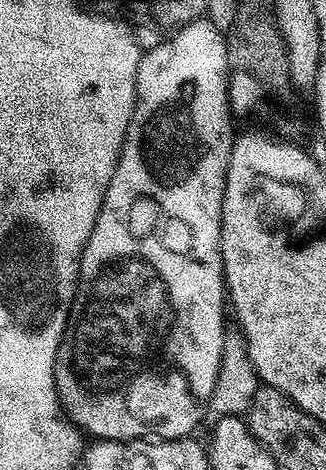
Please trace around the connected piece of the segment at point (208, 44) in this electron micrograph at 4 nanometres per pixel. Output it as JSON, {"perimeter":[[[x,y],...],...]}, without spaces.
{"perimeter":[[[196,20],[196,21],[194,21],[194,22],[189,22],[189,23],[187,23],[187,25],[185,25],[185,26],[180,26],[180,27],[178,27],[178,29],[176,29],[176,30],[175,30],[175,31],[174,31],[174,33],[172,33],[172,34],[171,34],[171,35],[170,35],[170,37],[171,37],[171,36],[172,36],[172,38],[171,38],[171,39],[169,39],[169,40],[168,40],[168,42],[163,42],[163,43],[161,43],[161,44],[160,44],[160,46],[155,46],[155,47],[153,47],[153,48],[152,48],[152,50],[151,50],[151,51],[149,51],[149,52],[148,52],[148,54],[147,54],[147,51],[146,51],[146,53],[144,53],[144,54],[143,54],[143,55],[142,55],[142,57],[140,57],[140,60],[139,60],[139,67],[138,67],[138,68],[137,68],[137,72],[136,72],[136,73],[135,73],[135,107],[134,107],[134,108],[133,108],[133,116],[132,116],[132,117],[131,117],[131,119],[130,119],[130,120],[129,120],[129,128],[128,128],[128,129],[127,129],[127,135],[126,135],[126,136],[125,136],[125,140],[124,140],[124,141],[123,141],[123,147],[122,147],[122,148],[121,148],[121,152],[120,152],[120,153],[119,153],[119,159],[118,159],[118,160],[117,160],[117,164],[116,164],[116,165],[115,165],[115,171],[114,171],[114,172],[113,172],[113,180],[109,180],[109,188],[108,188],[108,189],[107,189],[107,191],[106,191],[106,192],[105,192],[105,196],[104,196],[104,197],[103,197],[103,203],[102,203],[102,204],[101,204],[101,208],[100,208],[100,209],[99,209],[99,215],[98,215],[98,216],[97,216],[97,220],[96,220],[96,221],[95,221],[95,223],[94,223],[94,224],[93,224],[93,232],[92,232],[92,233],[91,233],[91,235],[90,235],[90,236],[89,236],[89,240],[88,240],[88,241],[87,241],[87,243],[86,243],[86,244],[85,244],[85,248],[84,248],[84,249],[83,249],[83,255],[82,255],[82,256],[81,256],[81,260],[80,260],[80,261],[79,261],[79,284],[78,284],[78,286],[76,286],[76,287],[75,287],[75,299],[73,299],[73,301],[72,301],[72,302],[71,302],[71,313],[70,313],[70,314],[68,314],[68,316],[67,316],[67,331],[65,331],[65,333],[63,333],[63,340],[62,340],[62,342],[60,342],[60,343],[59,343],[59,349],[58,349],[58,350],[56,350],[56,352],[55,352],[55,393],[56,393],[56,395],[57,395],[57,398],[58,398],[58,401],[59,401],[59,402],[60,402],[60,403],[61,403],[61,406],[62,406],[62,409],[63,409],[63,410],[64,410],[64,411],[65,411],[65,412],[66,412],[66,415],[67,415],[67,416],[68,416],[68,417],[69,417],[69,418],[70,418],[70,419],[71,419],[71,420],[72,420],[72,421],[73,421],[73,422],[74,422],[74,423],[75,423],[75,425],[76,425],[76,426],[78,426],[78,427],[80,427],[80,428],[82,428],[82,429],[83,429],[83,430],[84,430],[84,431],[86,431],[86,433],[87,433],[87,434],[88,434],[88,435],[90,435],[90,434],[89,434],[89,433],[91,433],[91,434],[92,434],[92,435],[91,435],[91,436],[90,436],[90,437],[91,437],[91,438],[92,438],[92,439],[95,439],[95,440],[106,440],[106,441],[109,441],[109,442],[129,442],[129,441],[132,441],[132,440],[147,440],[147,439],[150,439],[150,438],[152,438],[152,439],[155,439],[155,440],[166,440],[166,439],[168,439],[168,438],[186,438],[186,437],[188,437],[188,435],[190,435],[190,434],[191,434],[191,433],[192,433],[192,431],[191,431],[191,429],[193,429],[193,428],[194,428],[194,426],[195,426],[195,425],[197,425],[197,424],[198,424],[198,422],[199,422],[199,417],[201,417],[201,416],[202,416],[202,414],[203,414],[203,410],[204,410],[204,414],[205,414],[205,407],[206,407],[206,406],[207,406],[207,405],[208,405],[208,403],[210,403],[210,401],[211,401],[211,393],[212,393],[212,392],[213,392],[213,388],[214,388],[214,387],[215,387],[215,381],[216,381],[216,380],[217,380],[217,376],[218,376],[218,375],[219,375],[219,368],[220,368],[220,366],[222,366],[222,364],[223,364],[223,356],[224,356],[224,353],[225,353],[225,345],[224,345],[224,346],[223,346],[223,302],[224,302],[224,306],[225,306],[225,283],[224,283],[224,281],[223,281],[223,257],[222,257],[222,256],[221,256],[221,248],[220,248],[220,247],[219,247],[219,241],[220,241],[220,240],[221,240],[221,212],[222,212],[222,211],[223,211],[223,193],[224,193],[224,192],[225,192],[225,188],[226,188],[226,187],[227,187],[227,165],[228,165],[228,164],[229,164],[229,160],[230,160],[230,159],[231,159],[231,143],[232,143],[232,141],[233,141],[233,133],[232,133],[232,134],[231,134],[231,110],[230,110],[230,108],[229,108],[229,107],[227,107],[227,70],[228,70],[228,74],[229,74],[229,63],[228,63],[228,61],[227,61],[227,44],[226,44],[226,41],[225,41],[225,38],[224,38],[224,35],[223,35],[223,34],[222,34],[222,33],[221,33],[221,31],[220,31],[220,30],[219,30],[219,29],[218,29],[218,27],[216,27],[216,26],[215,26],[215,25],[214,25],[214,23],[212,23],[212,22],[211,22],[211,21],[210,21],[210,20]]]}

